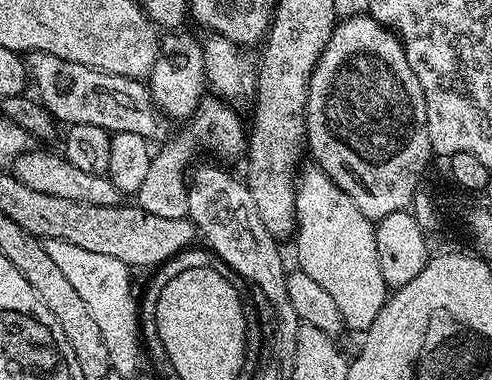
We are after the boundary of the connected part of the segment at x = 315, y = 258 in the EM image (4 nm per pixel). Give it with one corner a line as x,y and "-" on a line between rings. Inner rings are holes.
312,167
306,172
304,169
297,182
296,267
311,274
331,294
346,329
364,330
375,322
387,299
383,273
379,271
379,250
375,250
375,224
326,172

